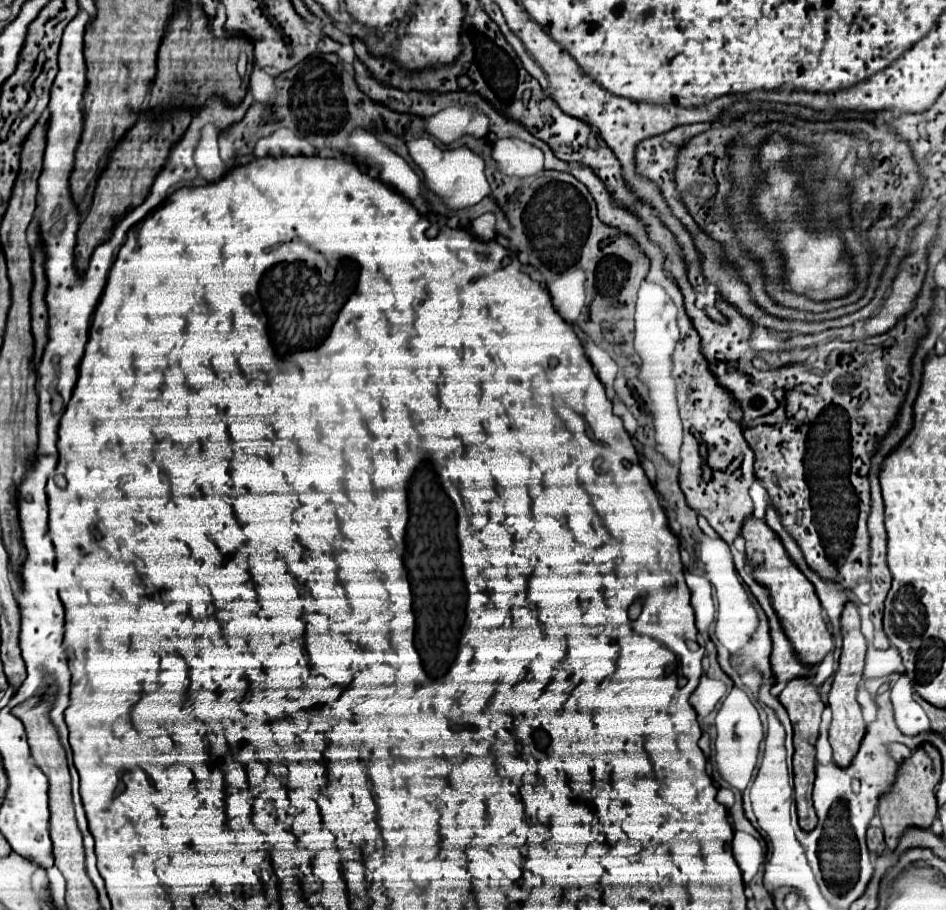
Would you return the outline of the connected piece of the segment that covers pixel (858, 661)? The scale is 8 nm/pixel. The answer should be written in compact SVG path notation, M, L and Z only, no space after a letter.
M853 603L845 605L845 611L841 615L841 635L843 635L843 651L839 659L839 671L835 673L835 681L829 693L829 707L833 711L833 721L829 727L829 743L833 747L833 759L839 767L849 767L853 757L857 755L857 749L861 745L861 737L867 733L867 725L861 717L861 707L857 703L857 689L863 677L863 665L865 665L865 639L861 635L861 619L857 613L857 607Z

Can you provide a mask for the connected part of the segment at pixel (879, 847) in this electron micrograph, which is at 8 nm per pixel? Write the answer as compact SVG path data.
M869 827L869 831L867 831L867 847L869 847L869 851L875 853L875 855L881 855L881 853L883 853L885 841L883 841L883 831L881 831L881 829Z

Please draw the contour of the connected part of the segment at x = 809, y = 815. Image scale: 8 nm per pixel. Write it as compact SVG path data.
M793 679L787 683L783 693L779 695L781 705L787 709L791 725L793 725L793 745L795 745L795 755L793 755L793 775L795 775L795 803L797 803L797 817L799 817L799 827L803 831L813 831L817 827L817 815L813 809L811 793L813 793L813 781L815 781L815 741L819 737L819 723L821 723L821 713L825 709L823 701L819 699L819 691L811 685L809 679Z

